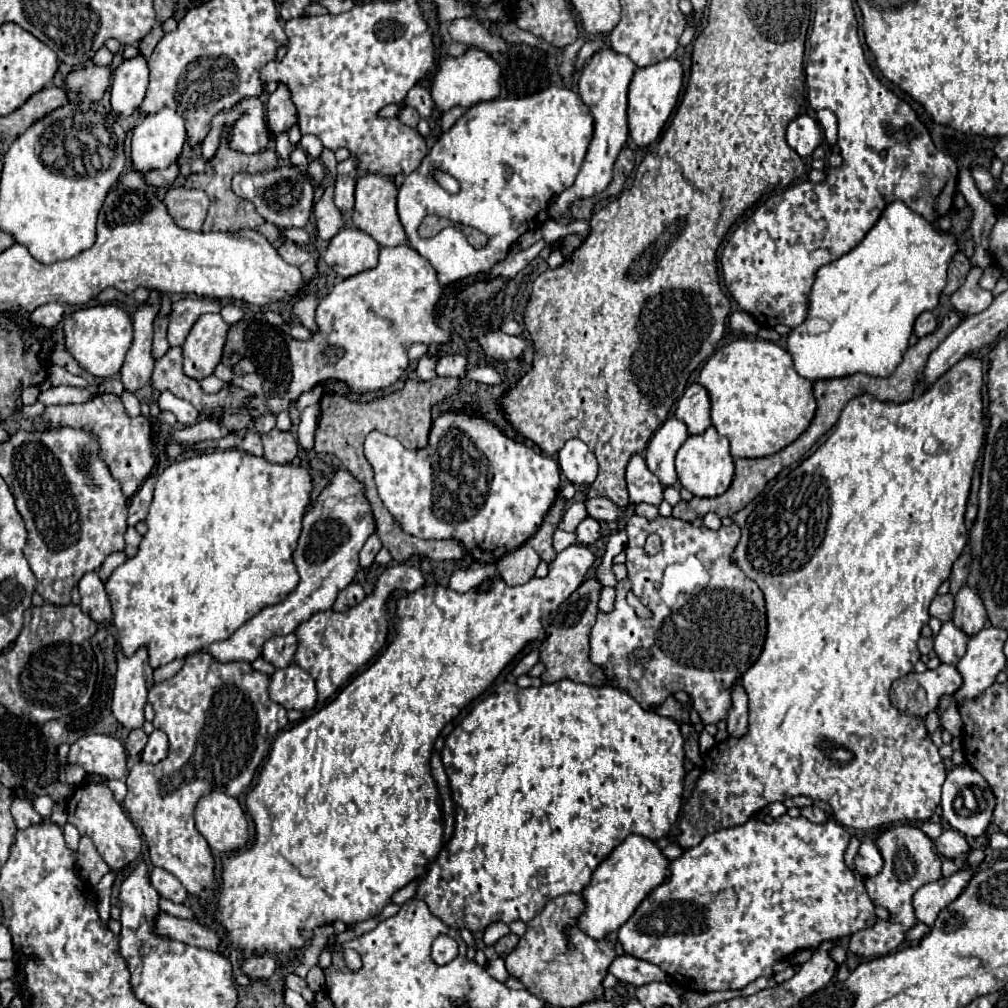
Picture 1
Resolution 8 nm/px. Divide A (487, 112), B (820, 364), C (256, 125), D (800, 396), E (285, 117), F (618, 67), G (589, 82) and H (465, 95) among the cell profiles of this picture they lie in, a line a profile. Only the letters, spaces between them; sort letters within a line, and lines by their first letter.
A
B
C
D
E
F G
H

